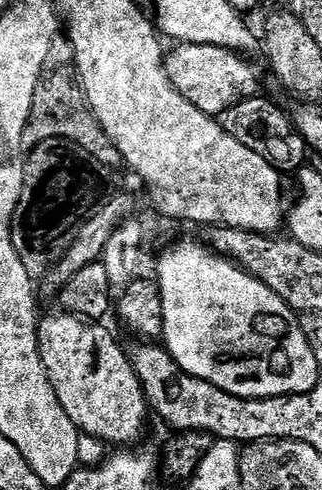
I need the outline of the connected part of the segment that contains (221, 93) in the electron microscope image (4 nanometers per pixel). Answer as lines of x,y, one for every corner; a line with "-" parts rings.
177,44
165,56
165,71
167,80
199,112
210,116
220,116
235,104
248,98
258,97
257,70
248,62
244,53
227,48
219,48
211,44

